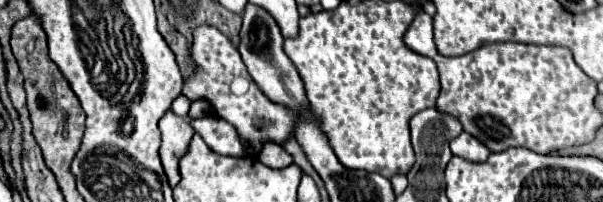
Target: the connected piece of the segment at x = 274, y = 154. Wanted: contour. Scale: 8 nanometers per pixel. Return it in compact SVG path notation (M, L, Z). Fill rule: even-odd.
M270 141L262 145L262 151L260 151L258 159L264 165L270 165L270 167L288 167L292 163L292 157L280 145L270 143Z

